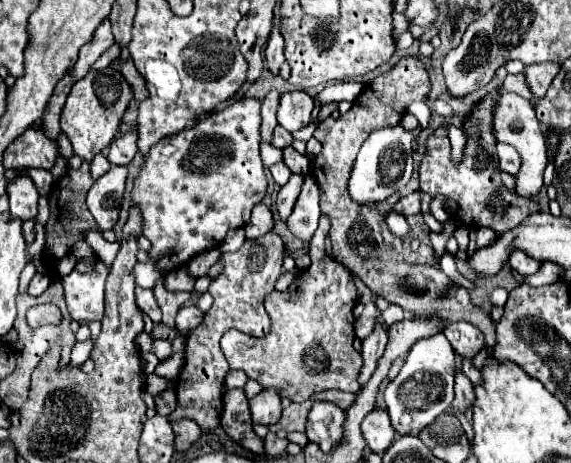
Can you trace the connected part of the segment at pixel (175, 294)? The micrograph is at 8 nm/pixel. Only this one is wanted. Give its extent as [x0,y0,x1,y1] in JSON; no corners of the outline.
[154,277,190,327]

